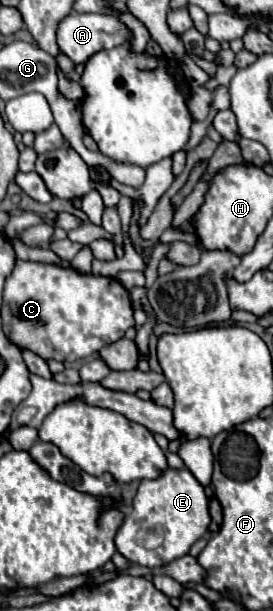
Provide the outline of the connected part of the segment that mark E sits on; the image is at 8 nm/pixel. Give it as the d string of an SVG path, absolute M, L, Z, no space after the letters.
M168 468L156 480L142 480L134 496L134 508L116 534L116 548L130 562L158 568L188 554L190 546L206 534L210 526L208 498L202 484L188 468Z

